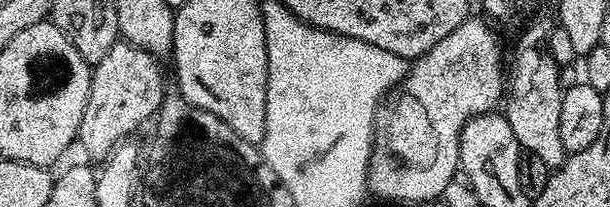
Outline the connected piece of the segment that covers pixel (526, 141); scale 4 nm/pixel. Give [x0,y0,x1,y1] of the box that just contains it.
[505,16,568,170]

